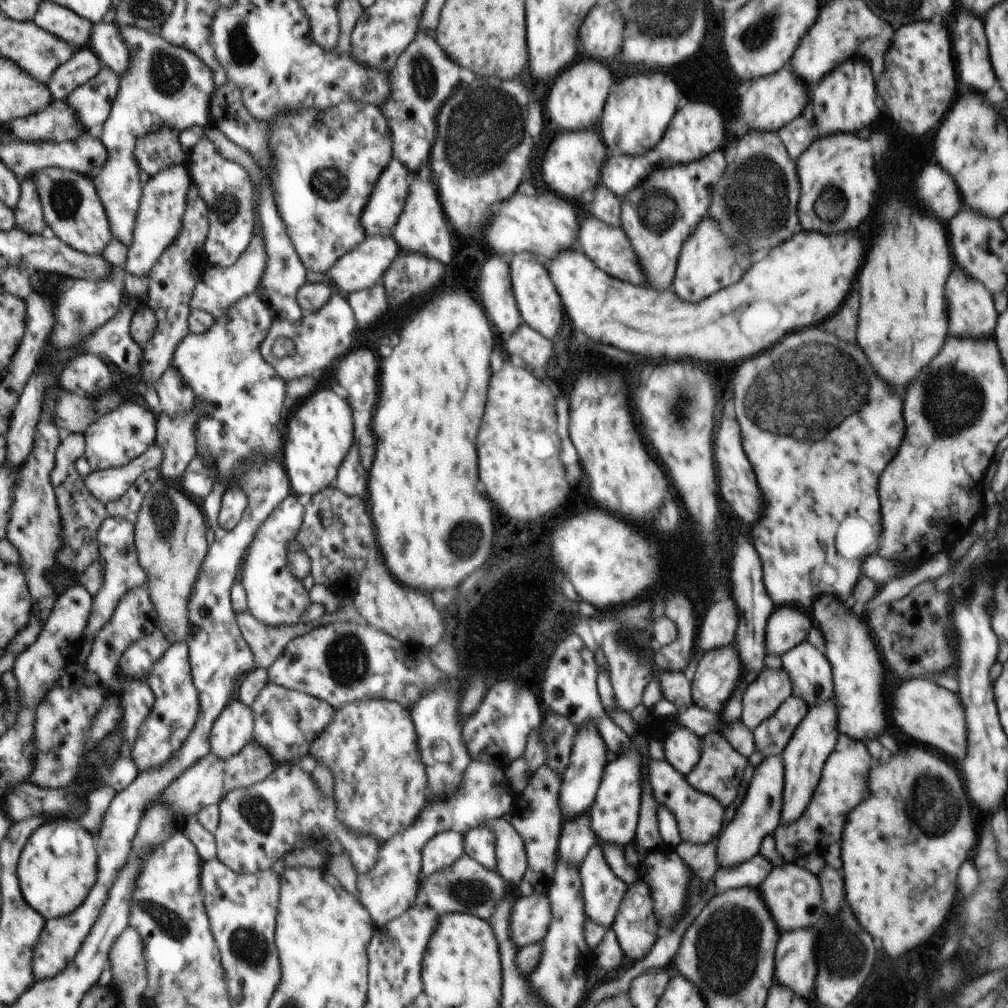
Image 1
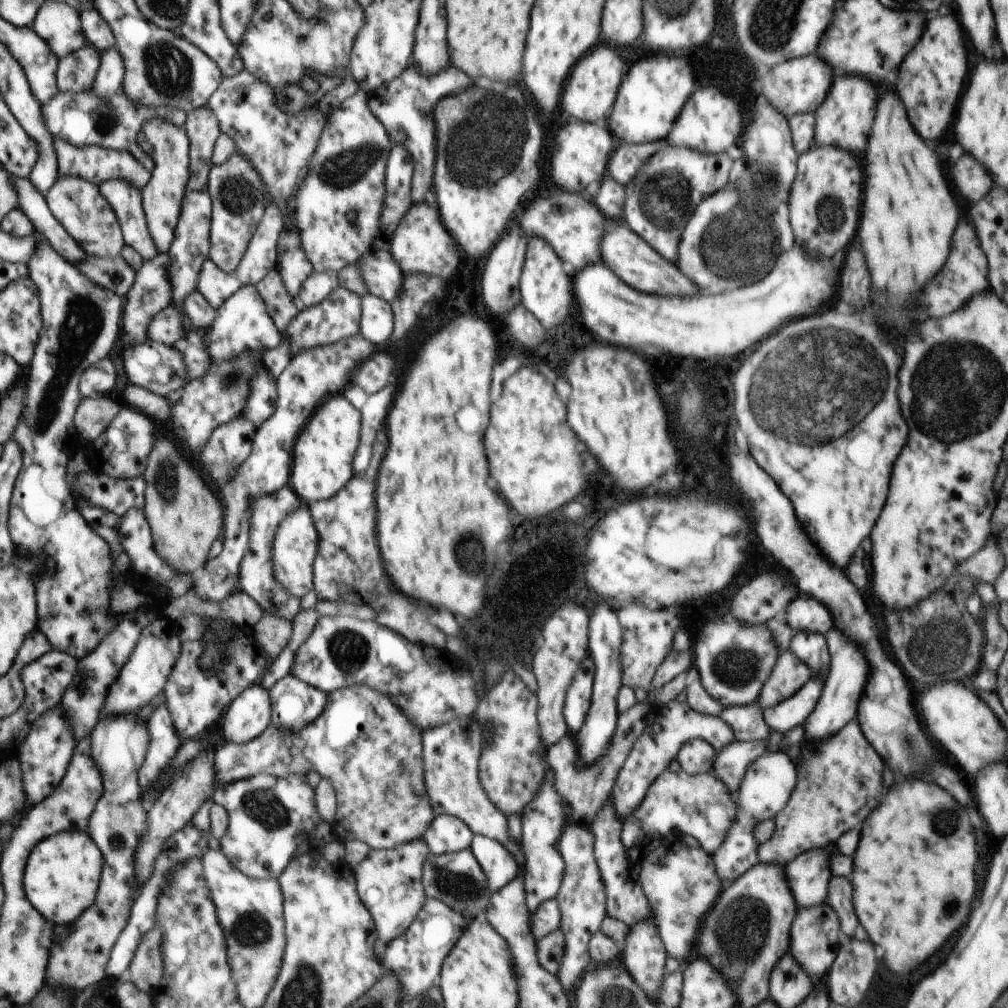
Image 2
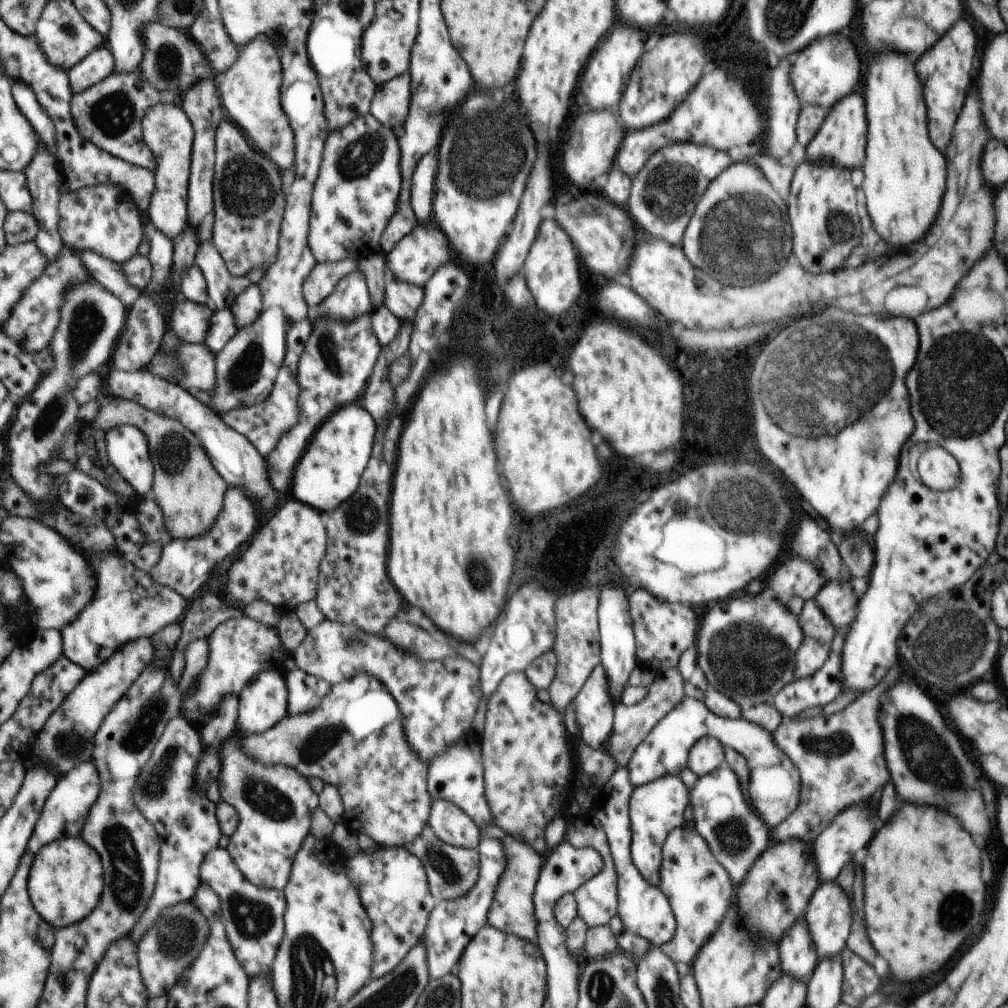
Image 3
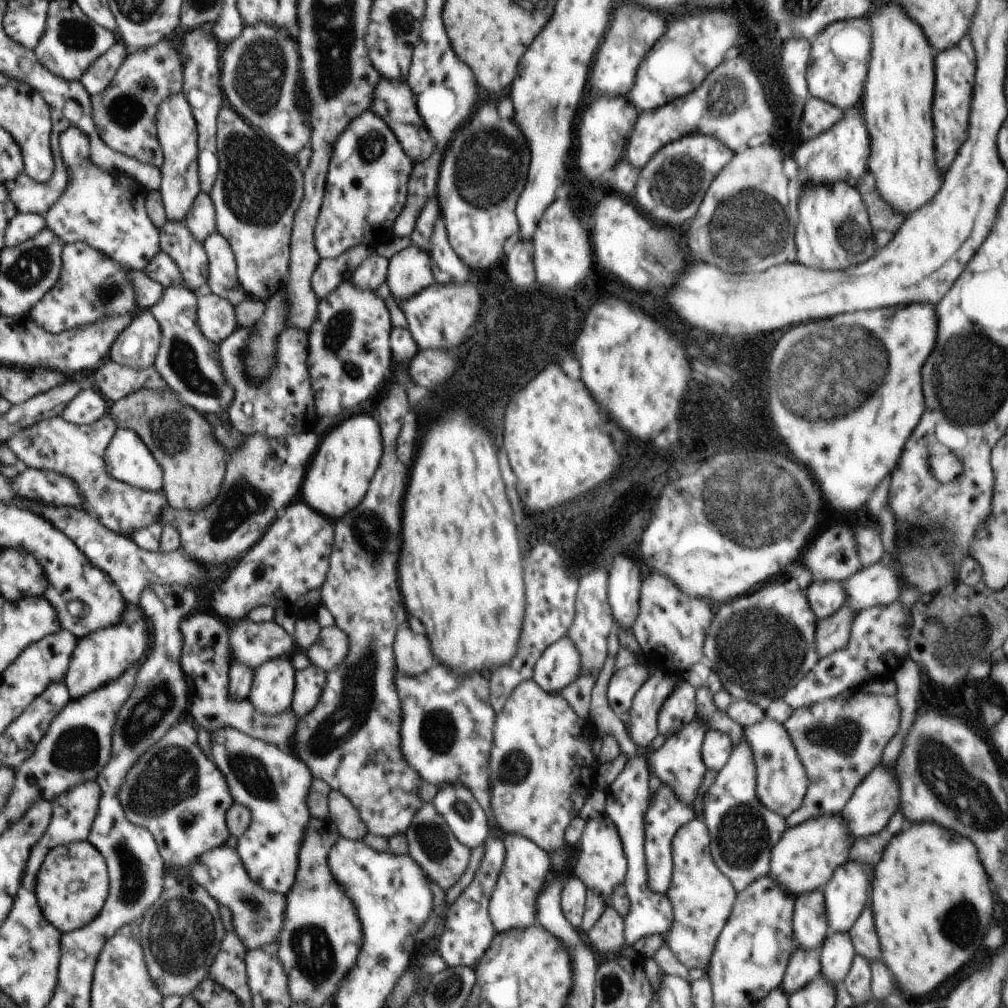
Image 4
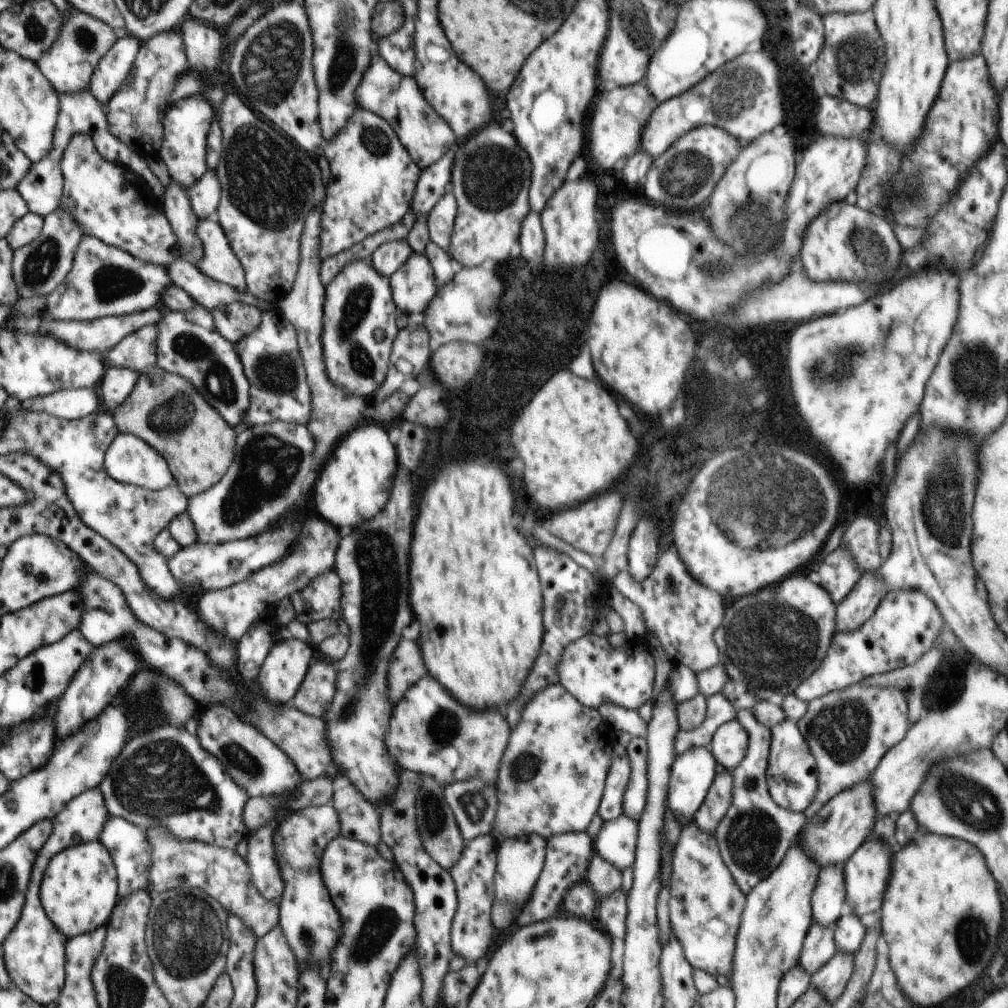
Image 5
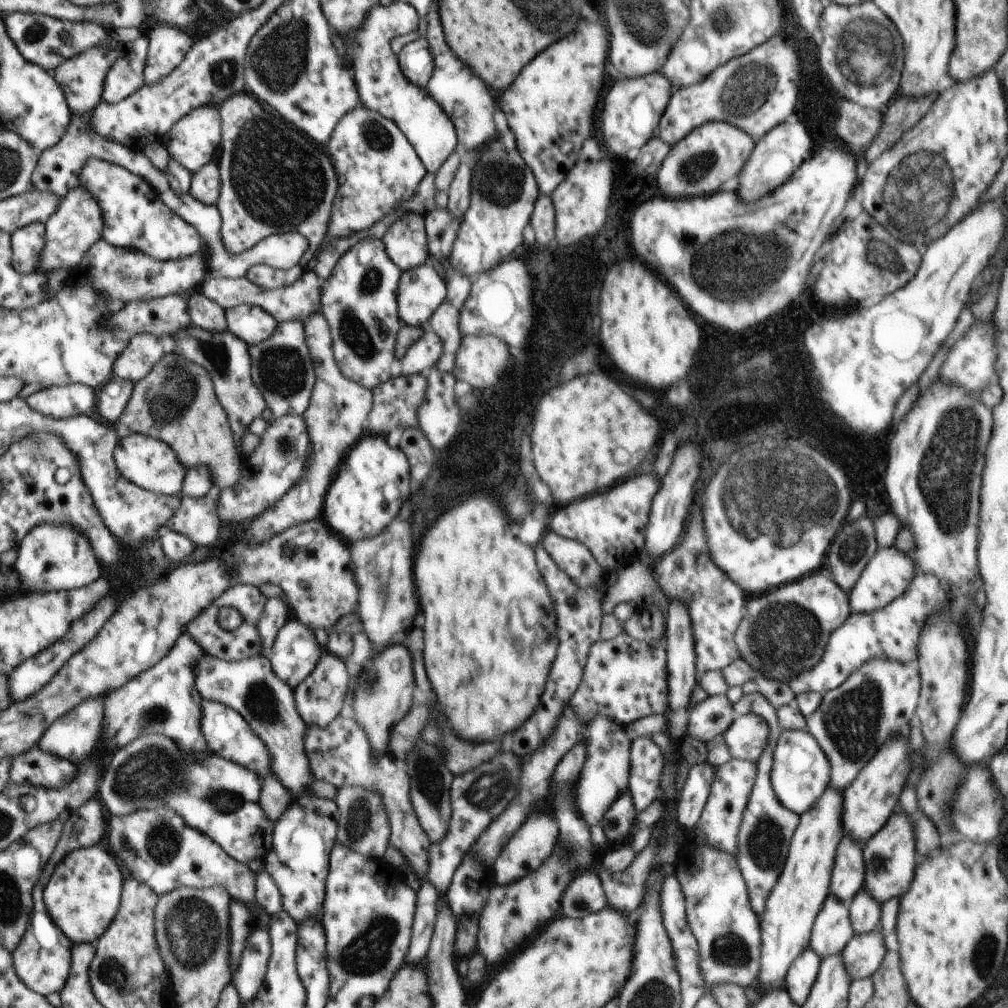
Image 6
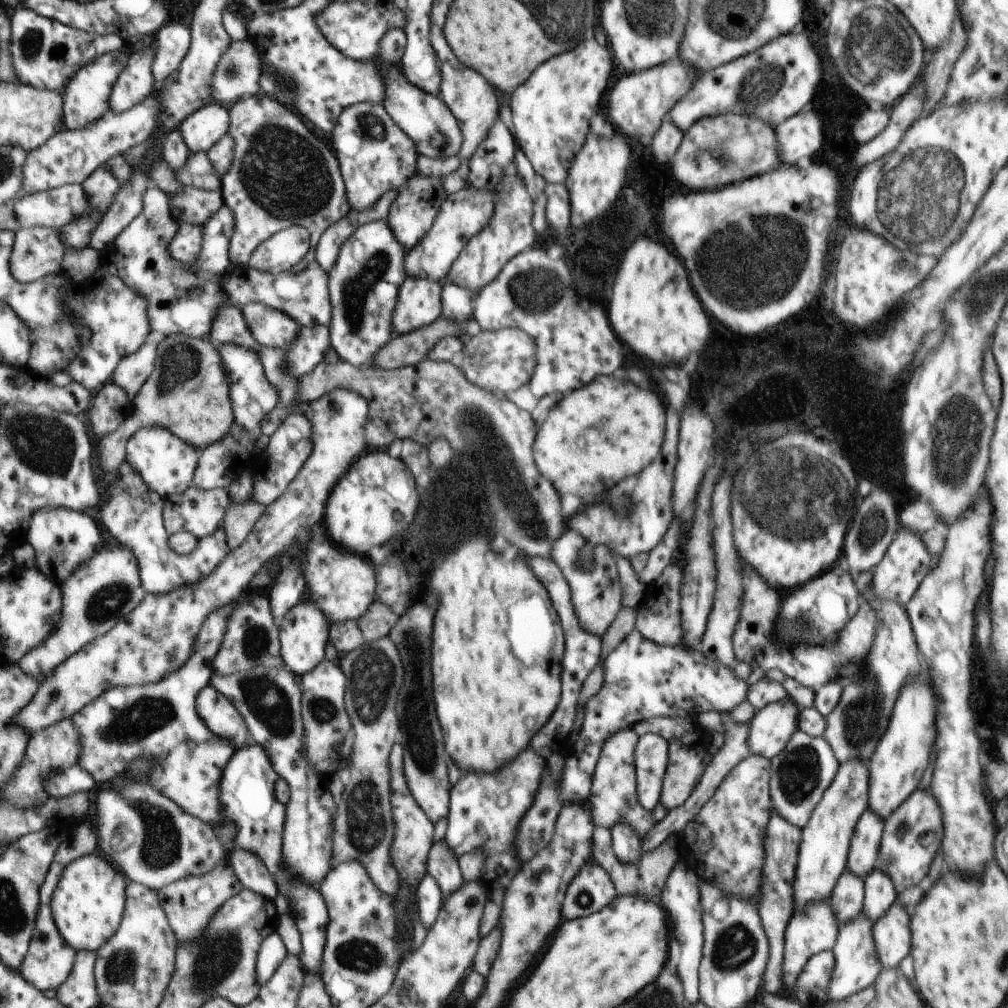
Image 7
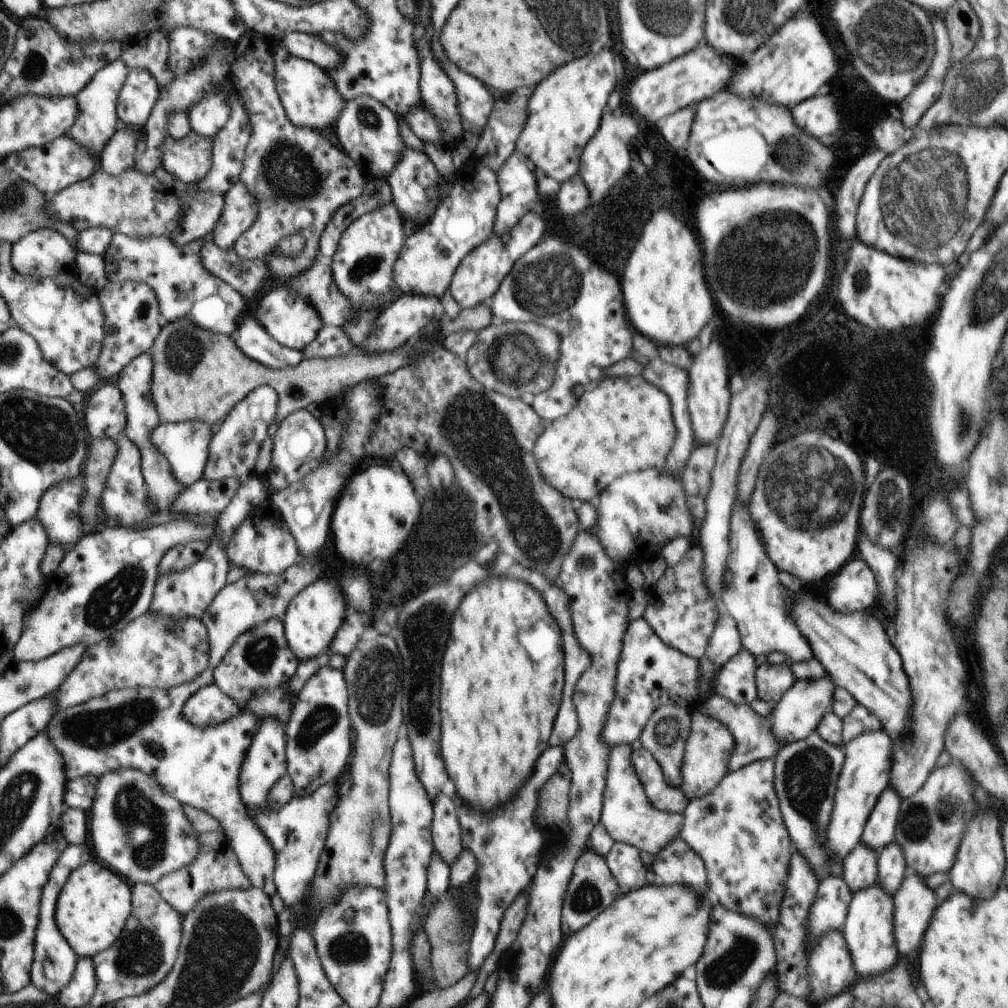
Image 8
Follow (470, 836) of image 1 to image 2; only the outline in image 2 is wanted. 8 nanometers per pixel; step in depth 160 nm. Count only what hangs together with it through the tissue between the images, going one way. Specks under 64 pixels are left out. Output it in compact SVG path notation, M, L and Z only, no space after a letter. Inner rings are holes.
M473 835L470 850L487 875L488 888L498 892L514 877L521 875L519 864L502 843L482 835Z

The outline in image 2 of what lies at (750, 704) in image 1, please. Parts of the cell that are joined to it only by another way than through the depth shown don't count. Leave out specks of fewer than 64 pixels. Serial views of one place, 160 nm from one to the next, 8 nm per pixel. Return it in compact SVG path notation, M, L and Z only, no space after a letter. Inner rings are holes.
M787 649L780 652L776 666L762 687L758 699L764 704L764 709L767 709L796 694L808 680L810 668Z

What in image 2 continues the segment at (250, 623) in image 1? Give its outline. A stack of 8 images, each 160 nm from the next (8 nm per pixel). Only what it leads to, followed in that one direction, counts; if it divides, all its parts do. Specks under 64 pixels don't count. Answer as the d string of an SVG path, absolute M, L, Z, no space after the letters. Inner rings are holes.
M266 615L253 626L255 640L270 659L276 658L288 644L293 633L293 621L276 615Z

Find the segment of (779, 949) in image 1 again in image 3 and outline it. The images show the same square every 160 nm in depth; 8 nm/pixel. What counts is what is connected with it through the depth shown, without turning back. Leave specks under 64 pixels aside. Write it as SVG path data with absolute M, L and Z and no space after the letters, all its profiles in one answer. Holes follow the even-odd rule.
M826 881L817 886L808 903L804 920L807 922L820 959L834 956L847 946L853 925L853 906L847 892L838 881Z

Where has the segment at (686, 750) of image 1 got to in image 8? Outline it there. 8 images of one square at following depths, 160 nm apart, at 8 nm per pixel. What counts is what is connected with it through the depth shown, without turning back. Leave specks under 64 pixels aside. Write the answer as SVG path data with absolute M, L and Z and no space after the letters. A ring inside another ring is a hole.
M824 676L818 680L797 679L796 682L784 693L780 702L771 712L771 732L779 740L781 746L806 738L817 730L822 717L830 710L833 703L835 682Z

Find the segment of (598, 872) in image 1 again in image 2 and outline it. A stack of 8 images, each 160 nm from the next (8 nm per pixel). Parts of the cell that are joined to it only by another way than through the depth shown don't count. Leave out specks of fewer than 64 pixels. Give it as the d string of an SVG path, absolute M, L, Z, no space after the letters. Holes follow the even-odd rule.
M612 798L594 816L594 824L589 826L594 832L594 856L596 857L607 892L606 912L608 917L621 920L632 927L640 921L655 924L655 914L639 881L639 870L633 866L622 844L620 832L623 830L622 818L612 806Z

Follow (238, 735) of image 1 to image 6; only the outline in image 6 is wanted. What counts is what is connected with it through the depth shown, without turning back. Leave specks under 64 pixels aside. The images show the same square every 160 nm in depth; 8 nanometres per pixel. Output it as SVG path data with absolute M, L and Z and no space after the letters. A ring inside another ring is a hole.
M290 616L268 651L273 671L294 690L316 668L322 653L314 628Z

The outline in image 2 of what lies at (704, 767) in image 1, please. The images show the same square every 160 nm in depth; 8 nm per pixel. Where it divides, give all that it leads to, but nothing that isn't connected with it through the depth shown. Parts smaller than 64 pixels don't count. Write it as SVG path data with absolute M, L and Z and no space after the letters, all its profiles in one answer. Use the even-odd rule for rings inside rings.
M768 739L761 741L738 741L732 742L717 752L712 771L722 782L727 784L732 798L736 800L739 784L744 778L747 766L755 758L766 753Z

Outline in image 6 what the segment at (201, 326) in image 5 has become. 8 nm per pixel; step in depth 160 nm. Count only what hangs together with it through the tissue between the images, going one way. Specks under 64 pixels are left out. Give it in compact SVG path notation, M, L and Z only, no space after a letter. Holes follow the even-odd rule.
M192 324L178 331L174 337L177 342L172 352L180 355L184 360L198 363L210 373L215 393L227 414L233 440L236 446L241 448L242 438L249 431L248 426L252 424L254 418L260 417L267 407L261 390L251 377L249 345L228 331L217 333Z

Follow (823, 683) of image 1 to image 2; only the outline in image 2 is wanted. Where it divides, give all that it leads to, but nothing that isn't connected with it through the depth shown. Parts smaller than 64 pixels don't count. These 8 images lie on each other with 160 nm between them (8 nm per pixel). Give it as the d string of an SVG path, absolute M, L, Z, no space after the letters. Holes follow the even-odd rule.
M796 632L792 640L792 652L802 658L812 670L812 674L828 674L830 670L830 654L826 646L826 638L814 632Z

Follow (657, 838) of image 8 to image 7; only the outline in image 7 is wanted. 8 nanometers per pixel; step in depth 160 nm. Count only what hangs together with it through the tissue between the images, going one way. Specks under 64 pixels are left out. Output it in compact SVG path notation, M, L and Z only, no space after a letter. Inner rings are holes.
M626 729L618 731L605 742L595 766L591 791L587 800L591 806L594 826L612 829L617 824L625 824L633 828L643 839L654 828L657 821L652 811L646 810L638 800L635 769L635 746L638 739L636 731Z

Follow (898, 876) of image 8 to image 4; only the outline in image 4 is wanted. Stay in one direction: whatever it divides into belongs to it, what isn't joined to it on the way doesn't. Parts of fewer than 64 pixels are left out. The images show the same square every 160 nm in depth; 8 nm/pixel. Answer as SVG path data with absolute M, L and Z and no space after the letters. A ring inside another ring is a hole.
M830 931L820 948L821 974L834 986L840 984L850 970L854 956L857 955L851 936L848 933Z

